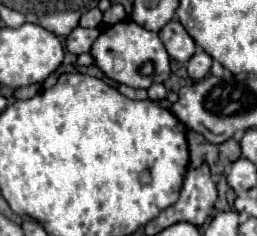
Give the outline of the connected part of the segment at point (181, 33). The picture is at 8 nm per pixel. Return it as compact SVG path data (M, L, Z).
M172 19L168 25L164 25L164 29L160 31L160 39L168 49L168 55L176 61L186 63L196 53L194 39L188 35L178 19Z

